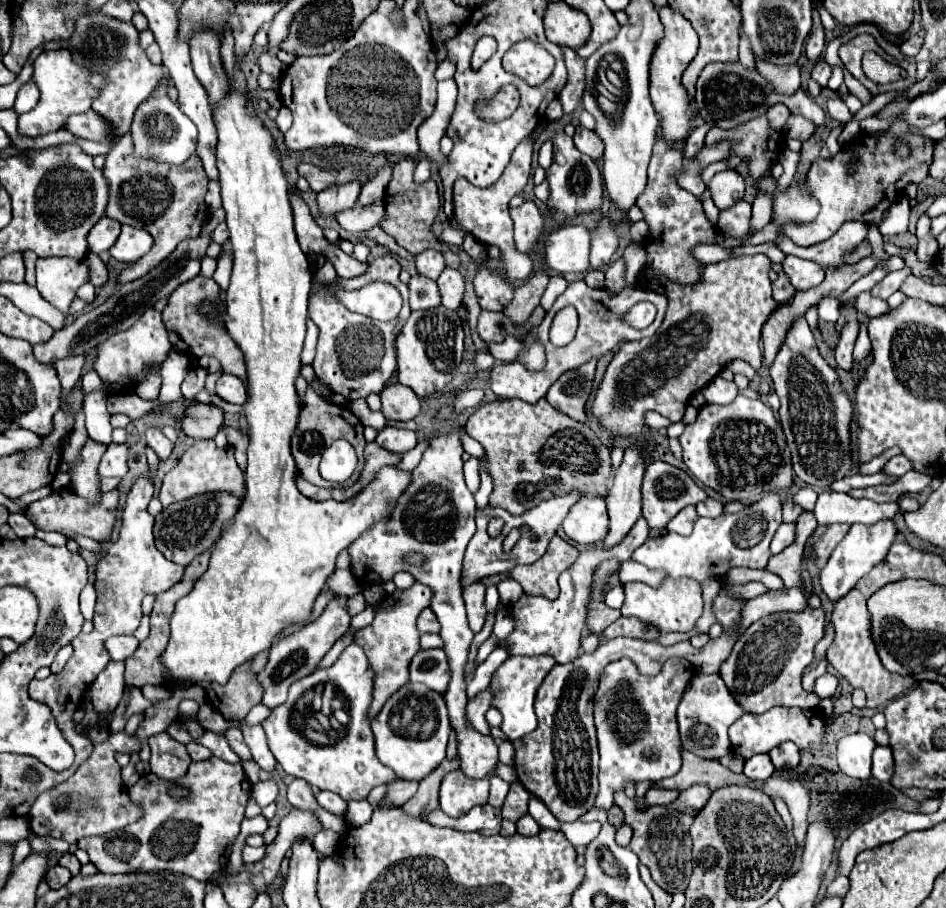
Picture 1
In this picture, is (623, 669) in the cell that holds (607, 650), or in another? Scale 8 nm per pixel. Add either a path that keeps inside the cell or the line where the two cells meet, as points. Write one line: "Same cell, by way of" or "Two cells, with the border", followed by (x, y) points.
Two cells, with the border (595, 697), (599, 688), (601, 673), (610, 662), (628, 657), (637, 666), (640, 674), (649, 677), (654, 677), (661, 673), (663, 665)

